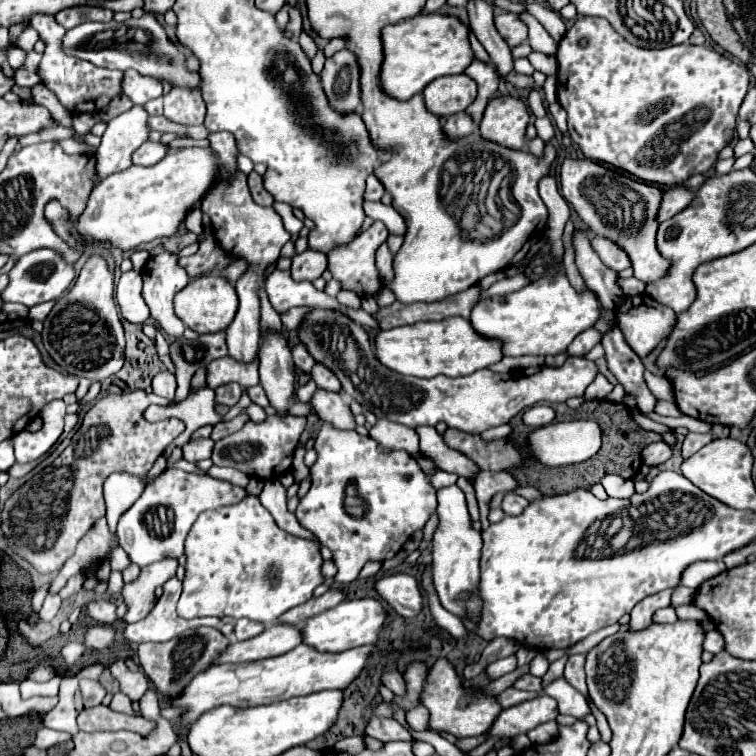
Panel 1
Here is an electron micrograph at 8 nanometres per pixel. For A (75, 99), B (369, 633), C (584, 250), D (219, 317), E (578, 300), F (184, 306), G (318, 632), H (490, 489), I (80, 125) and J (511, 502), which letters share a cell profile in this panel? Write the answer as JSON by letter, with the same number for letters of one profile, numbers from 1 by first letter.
{"A":1,"B":2,"C":3,"D":4,"E":5,"F":4,"G":2,"H":6,"I":7,"J":8}

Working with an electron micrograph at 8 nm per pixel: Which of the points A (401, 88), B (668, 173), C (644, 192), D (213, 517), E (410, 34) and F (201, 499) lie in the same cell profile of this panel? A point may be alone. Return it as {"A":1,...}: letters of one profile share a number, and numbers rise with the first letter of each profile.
{"A":1,"B":2,"C":3,"D":4,"E":1,"F":5}

